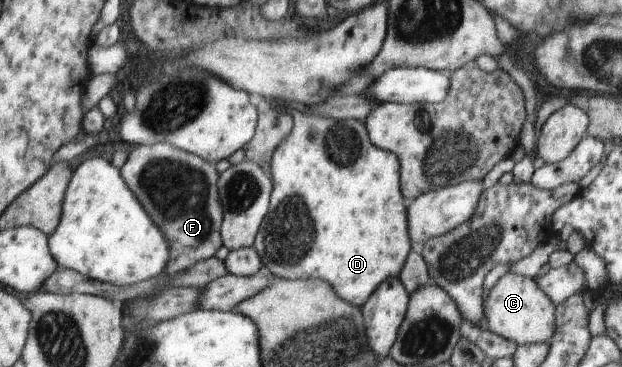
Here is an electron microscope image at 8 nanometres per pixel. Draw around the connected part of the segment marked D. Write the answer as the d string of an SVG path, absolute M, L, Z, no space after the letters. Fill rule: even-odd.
M290 110L290 114L294 121L292 130L271 155L269 208L253 247L274 278L326 280L338 298L362 307L378 284L390 276L399 276L412 250L407 202L400 184L400 161L394 152L382 150L370 142L363 121L306 116L298 110ZM306 210L310 220L302 220L302 212Z

